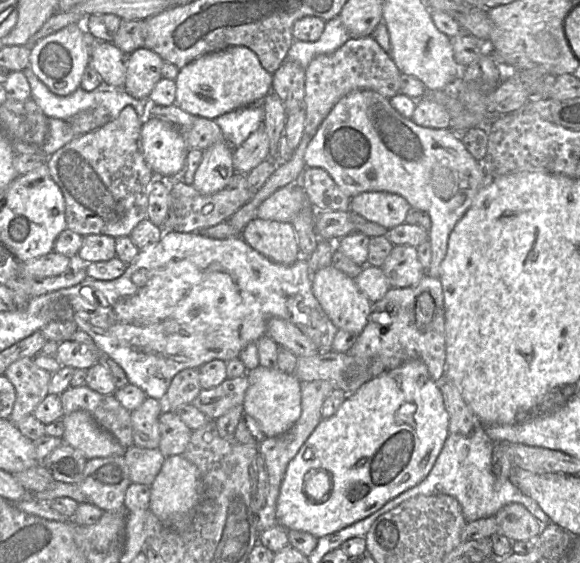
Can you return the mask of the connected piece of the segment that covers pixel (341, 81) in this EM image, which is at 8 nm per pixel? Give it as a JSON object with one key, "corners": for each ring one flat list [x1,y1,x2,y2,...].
{"corners":[[371,36,351,37,336,51,315,57,305,69,304,109,305,127,300,148,307,148,319,126,333,107,349,93,357,90,371,90,387,99,400,93,400,75,391,56]]}

